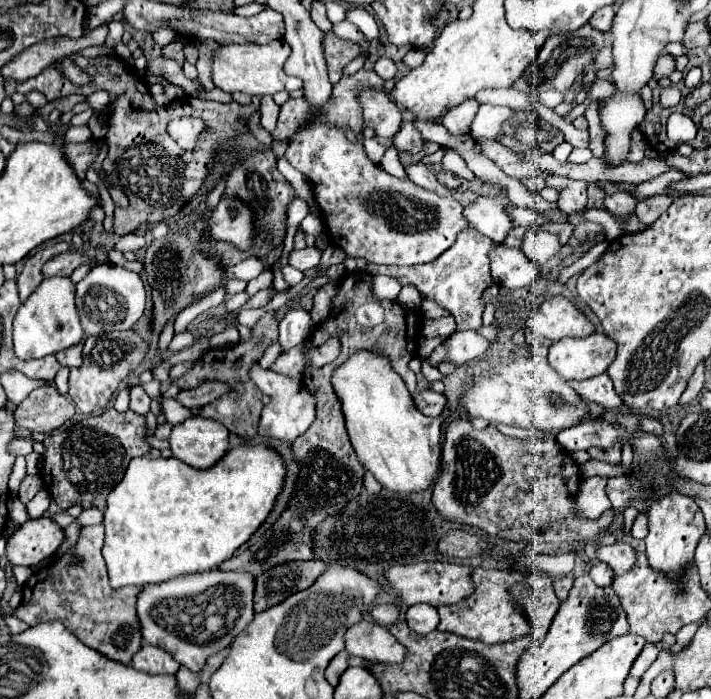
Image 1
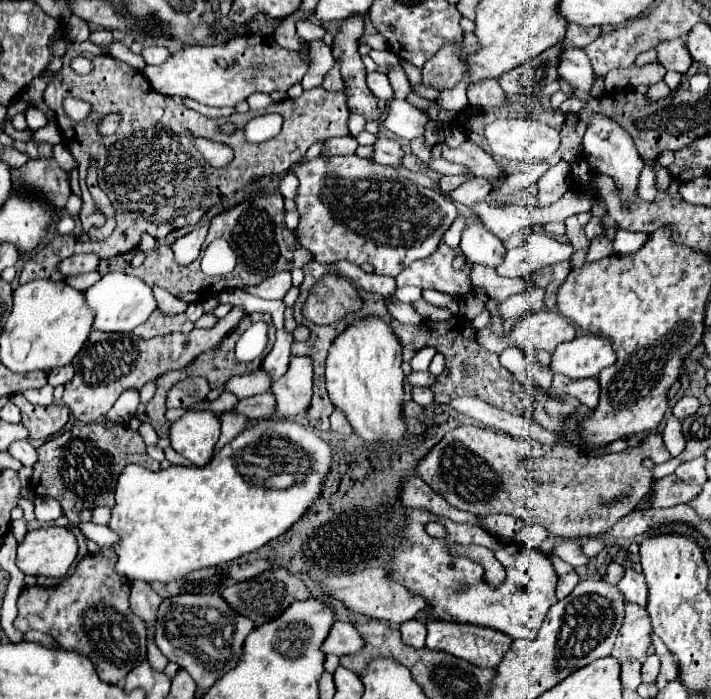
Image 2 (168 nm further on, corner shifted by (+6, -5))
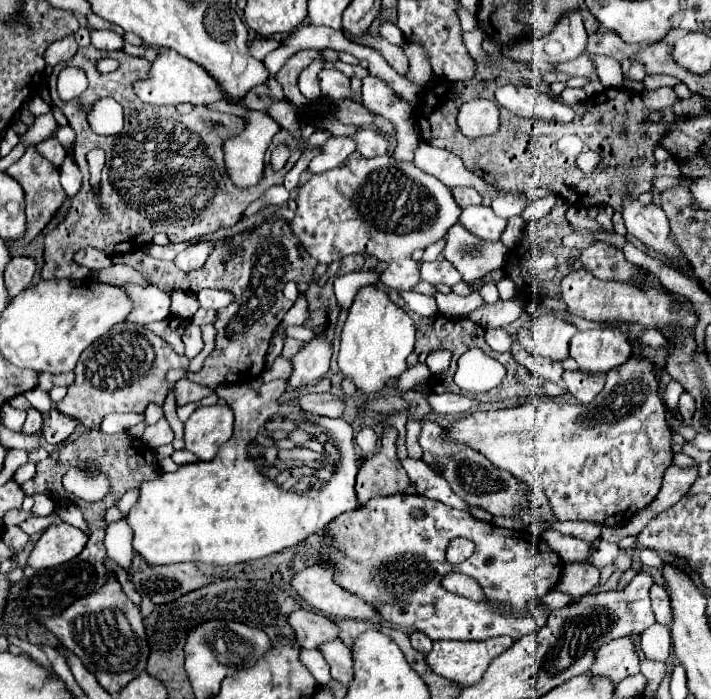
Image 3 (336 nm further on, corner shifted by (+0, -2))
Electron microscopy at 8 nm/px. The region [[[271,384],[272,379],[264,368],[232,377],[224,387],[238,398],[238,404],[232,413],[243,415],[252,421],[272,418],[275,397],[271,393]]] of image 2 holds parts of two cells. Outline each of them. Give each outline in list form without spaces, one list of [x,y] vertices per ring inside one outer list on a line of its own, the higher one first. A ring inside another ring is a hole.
[[[264,368],[249,374],[232,377],[226,384],[225,389],[236,395],[237,398],[246,398],[251,395],[266,393],[271,390],[272,379]]]
[[[269,390],[266,393],[238,398],[238,404],[232,409],[232,413],[243,415],[252,421],[257,421],[272,418],[274,410],[275,397]]]

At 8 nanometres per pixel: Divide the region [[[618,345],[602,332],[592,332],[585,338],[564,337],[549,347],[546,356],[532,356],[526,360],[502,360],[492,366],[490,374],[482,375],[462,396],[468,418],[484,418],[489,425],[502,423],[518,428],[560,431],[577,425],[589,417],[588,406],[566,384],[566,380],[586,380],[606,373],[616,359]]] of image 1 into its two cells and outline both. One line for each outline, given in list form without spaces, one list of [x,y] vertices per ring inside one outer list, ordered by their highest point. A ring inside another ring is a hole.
[[[602,332],[585,338],[564,337],[549,347],[548,362],[565,380],[586,380],[606,373],[616,359],[618,345]]]
[[[532,356],[526,360],[502,360],[492,366],[490,374],[482,375],[462,396],[468,418],[484,418],[489,425],[502,423],[518,428],[533,428],[543,431],[560,431],[577,425],[589,417],[588,406],[566,384],[566,380],[550,367],[546,356]]]

